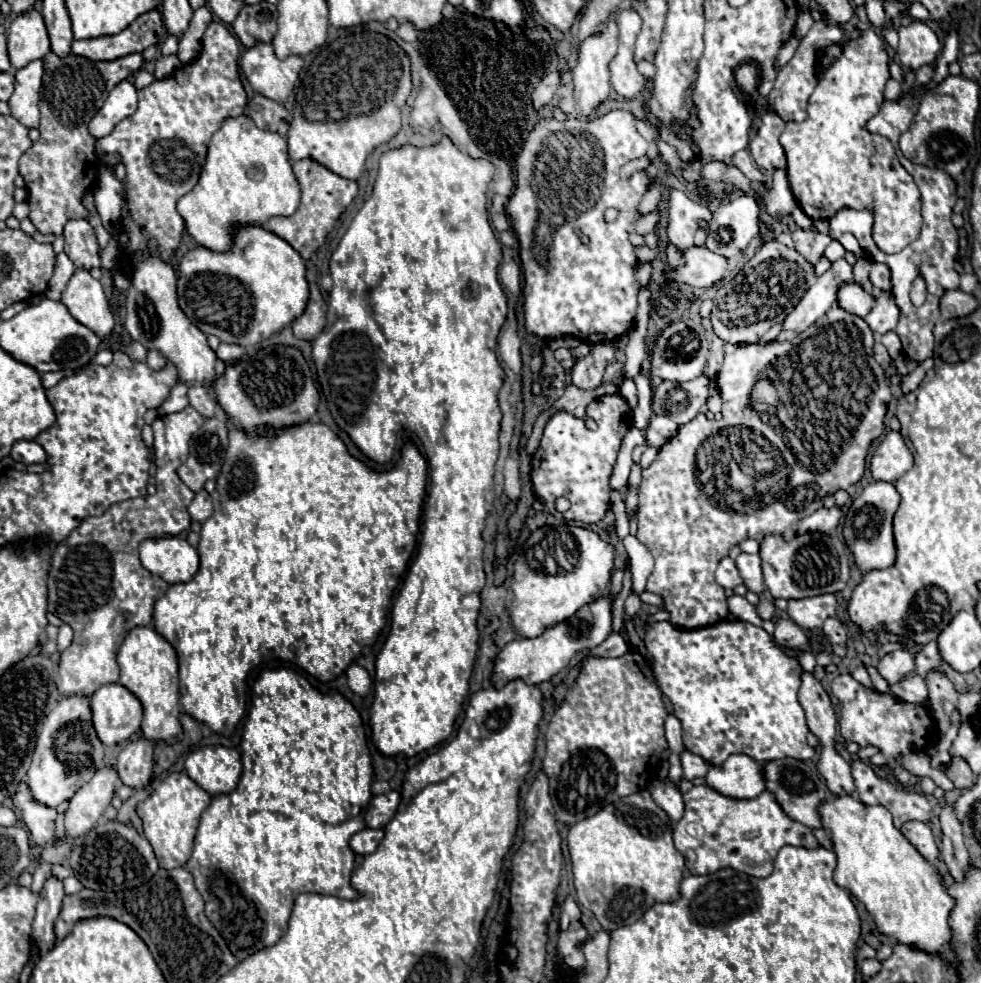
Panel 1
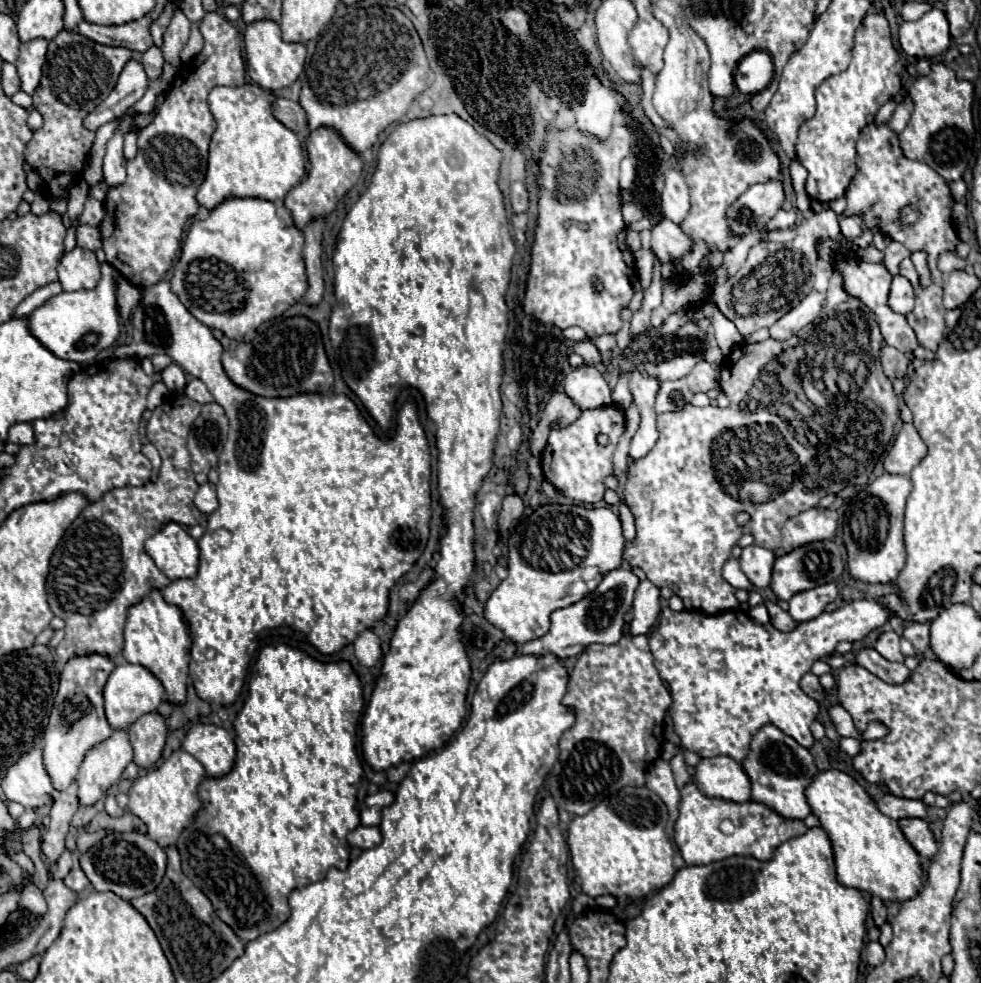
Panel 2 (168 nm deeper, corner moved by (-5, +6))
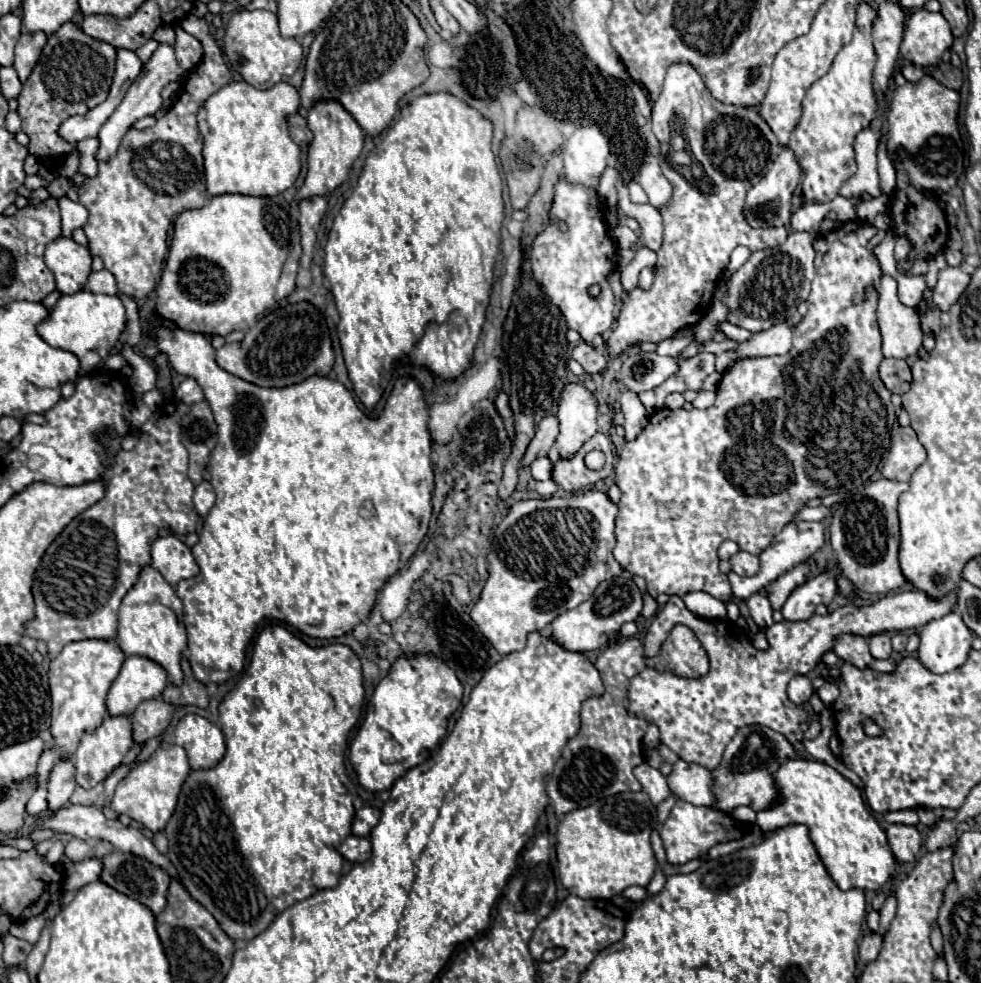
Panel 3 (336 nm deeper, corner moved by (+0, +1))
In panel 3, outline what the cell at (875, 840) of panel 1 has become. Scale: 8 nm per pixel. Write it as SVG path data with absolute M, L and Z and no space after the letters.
M801 757L785 759L773 777L779 795L771 807L757 811L757 825L763 831L775 831L789 823L807 825L823 865L843 891L853 887L877 891L891 879L895 857L887 835L865 809L861 791L849 779L821 761Z

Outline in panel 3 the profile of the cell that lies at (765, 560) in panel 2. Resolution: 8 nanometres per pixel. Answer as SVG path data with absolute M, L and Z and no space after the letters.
M739 551L729 559L733 571L737 575L755 575L759 571L759 557L747 553L747 551Z

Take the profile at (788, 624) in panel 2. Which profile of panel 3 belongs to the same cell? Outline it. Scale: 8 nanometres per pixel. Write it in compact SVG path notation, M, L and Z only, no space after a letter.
M761 593L751 595L751 597L747 599L747 607L749 607L749 613L751 613L753 621L755 621L761 629L773 625L773 619L771 619L773 609L771 609L769 599L767 599L765 595L761 595Z

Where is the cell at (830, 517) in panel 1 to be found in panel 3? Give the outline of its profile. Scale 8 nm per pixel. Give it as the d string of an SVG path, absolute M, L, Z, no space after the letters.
M803 521L803 523L787 523L783 527L783 531L779 535L775 535L775 539L771 541L771 545L767 547L767 561L761 561L761 569L757 575L753 577L741 577L737 573L729 573L729 583L733 589L733 595L737 599L749 599L753 593L761 591L763 587L767 587L771 581L775 581L779 575L791 571L795 565L799 565L801 561L807 561L813 557L813 553L817 549L821 549L825 543L825 527L823 523L815 523L815 521Z

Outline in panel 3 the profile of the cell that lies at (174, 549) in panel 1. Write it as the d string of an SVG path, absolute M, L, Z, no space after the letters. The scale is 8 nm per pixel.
M175 535L159 537L151 547L151 565L165 577L169 585L177 585L183 579L191 579L199 573L191 549Z

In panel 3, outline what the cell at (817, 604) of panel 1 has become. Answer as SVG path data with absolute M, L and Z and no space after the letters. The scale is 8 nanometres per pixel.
M823 571L801 583L785 601L781 613L787 621L805 621L815 613L819 603L829 605L837 593L835 571Z

